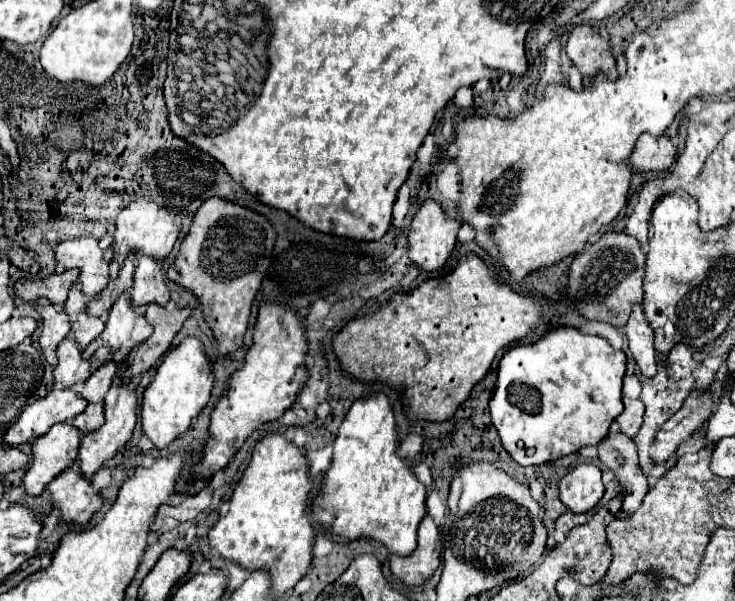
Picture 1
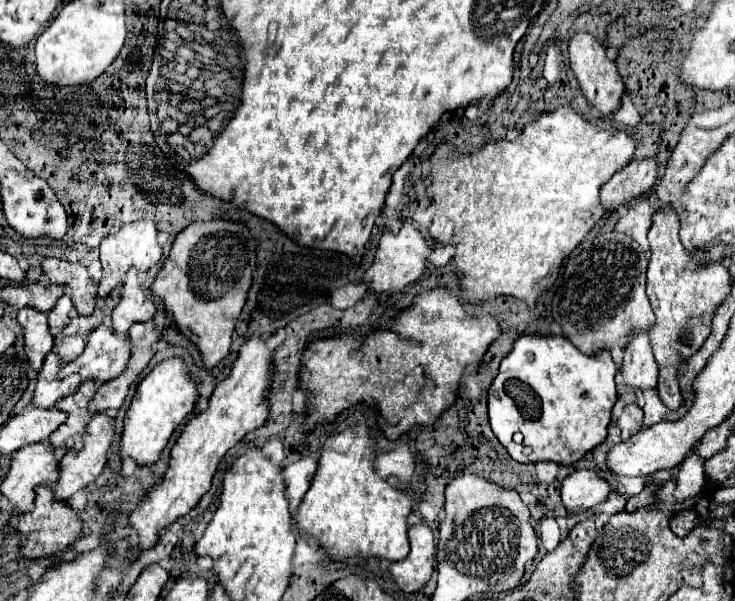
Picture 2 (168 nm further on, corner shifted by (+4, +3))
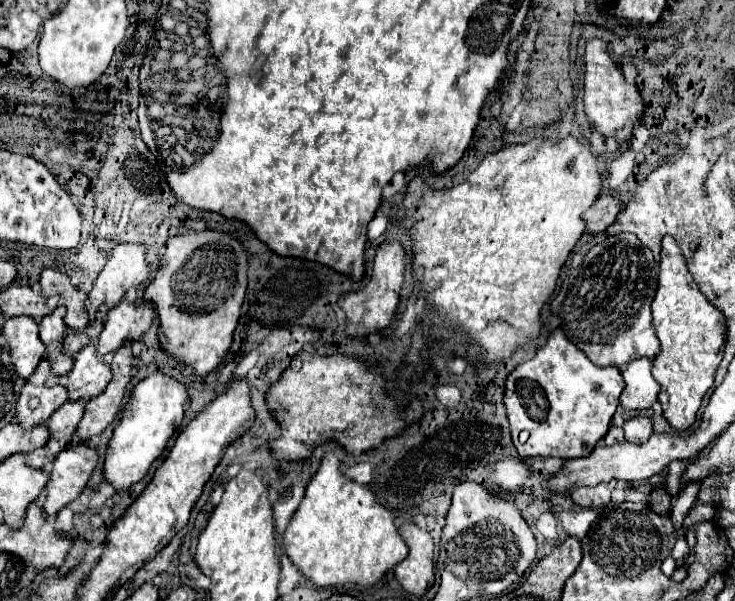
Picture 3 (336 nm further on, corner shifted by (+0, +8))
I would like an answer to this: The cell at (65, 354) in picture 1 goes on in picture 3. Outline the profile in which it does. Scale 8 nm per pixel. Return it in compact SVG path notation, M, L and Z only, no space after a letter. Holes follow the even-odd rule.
M41 359L35 373L27 379L27 383L21 389L21 395L15 405L15 415L23 429L31 429L35 425L45 423L51 417L51 413L67 401L65 387L45 387L45 379L49 377L49 373L49 363Z

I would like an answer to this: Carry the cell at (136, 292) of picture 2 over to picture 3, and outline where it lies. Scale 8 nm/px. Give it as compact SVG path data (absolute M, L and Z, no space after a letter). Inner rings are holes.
M119 303L109 311L109 319L99 335L97 353L103 357L123 345L123 341L137 341L151 327L153 307L149 303Z

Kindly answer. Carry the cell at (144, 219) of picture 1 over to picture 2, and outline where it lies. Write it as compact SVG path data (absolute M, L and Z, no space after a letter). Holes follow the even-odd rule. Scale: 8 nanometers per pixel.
M137 220L131 224L123 224L119 228L119 232L109 234L107 238L103 238L101 242L101 264L103 264L103 278L101 278L101 292L99 296L105 298L109 296L109 292L121 284L125 272L135 266L139 270L147 270L151 266L155 266L163 256L163 248L157 242L157 224L153 220Z

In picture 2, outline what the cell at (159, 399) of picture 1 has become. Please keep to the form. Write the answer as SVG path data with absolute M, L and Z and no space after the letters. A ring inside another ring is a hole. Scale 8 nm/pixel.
M167 358L159 362L145 380L139 382L135 396L131 400L131 408L125 416L125 428L121 438L119 454L121 458L135 458L137 464L153 464L159 460L161 450L167 446L175 428L193 412L197 400L197 384L189 378L187 366L181 358Z

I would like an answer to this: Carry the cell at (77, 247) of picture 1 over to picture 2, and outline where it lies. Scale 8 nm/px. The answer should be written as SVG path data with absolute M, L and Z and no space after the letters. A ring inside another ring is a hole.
M45 258L43 272L49 276L51 284L65 284L71 290L73 304L79 314L91 314L97 304L97 284L91 280L85 264L61 260L61 258Z

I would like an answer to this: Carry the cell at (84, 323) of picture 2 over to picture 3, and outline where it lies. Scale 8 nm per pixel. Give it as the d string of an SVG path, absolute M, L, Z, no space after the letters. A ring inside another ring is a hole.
M69 331L67 337L63 339L63 353L67 353L67 355L75 355L77 351L83 349L83 343L85 343L85 339L83 339L83 331Z

